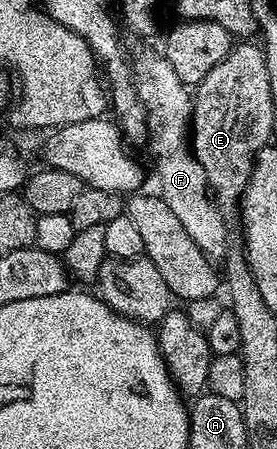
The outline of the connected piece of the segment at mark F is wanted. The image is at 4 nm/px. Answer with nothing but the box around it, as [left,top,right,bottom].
[131,51,230,261]

